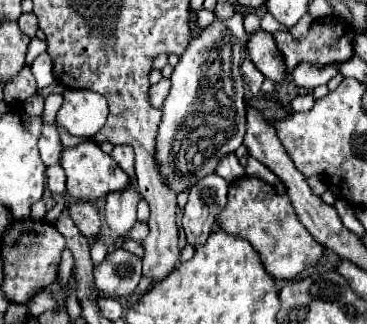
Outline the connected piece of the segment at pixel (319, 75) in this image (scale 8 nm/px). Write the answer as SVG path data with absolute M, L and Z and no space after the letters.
M302 63L302 65L298 65L298 67L294 69L292 79L294 79L294 83L296 83L298 87L304 87L304 89L312 91L312 89L318 87L318 85L326 85L326 83L338 73L336 67L338 67L338 65L314 67L314 65Z

